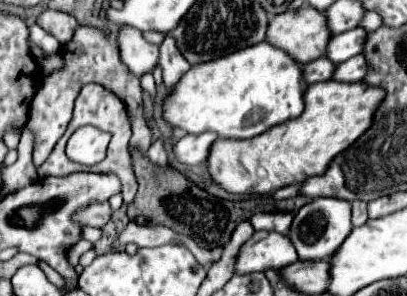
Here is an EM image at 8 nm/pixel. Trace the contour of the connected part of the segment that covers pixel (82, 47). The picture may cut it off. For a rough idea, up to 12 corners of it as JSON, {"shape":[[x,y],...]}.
{"shape":[[81,25],[31,101],[33,164],[49,156],[87,83],[129,107],[131,147],[153,141],[117,31]]}

